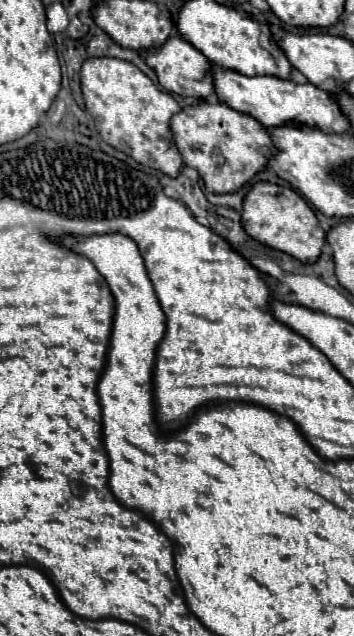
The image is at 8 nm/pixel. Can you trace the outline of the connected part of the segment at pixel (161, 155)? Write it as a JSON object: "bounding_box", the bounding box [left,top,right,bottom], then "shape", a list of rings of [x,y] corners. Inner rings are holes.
{"bounding_box":[81,57,183,177],"shape":[[[111,57],[87,59],[81,67],[81,93],[85,99],[85,111],[93,117],[97,133],[105,143],[133,157],[137,163],[163,171],[169,177],[179,173],[183,161],[175,147],[169,119],[181,111],[181,107],[169,93],[159,91],[133,63]]]}

